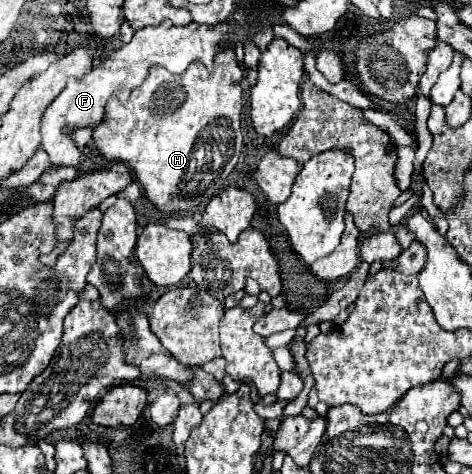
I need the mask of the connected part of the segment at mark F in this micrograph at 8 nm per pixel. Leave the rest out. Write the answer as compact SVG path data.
M163 22L159 26L145 26L137 30L131 38L131 42L123 44L119 50L115 50L109 58L105 58L101 64L93 66L91 72L87 72L81 80L71 78L65 86L65 90L55 98L55 102L45 110L41 118L41 146L47 150L51 162L81 168L81 164L89 158L89 148L79 148L73 140L75 130L79 128L95 128L105 118L105 104L113 92L117 92L121 86L137 86L137 80L133 78L145 78L149 74L149 68L153 64L159 64L167 68L169 72L181 74L187 70L189 62L203 60L205 64L213 62L215 52L231 38L231 24L221 22L219 26L201 26L201 24L187 24L187 26L173 26L171 22Z

